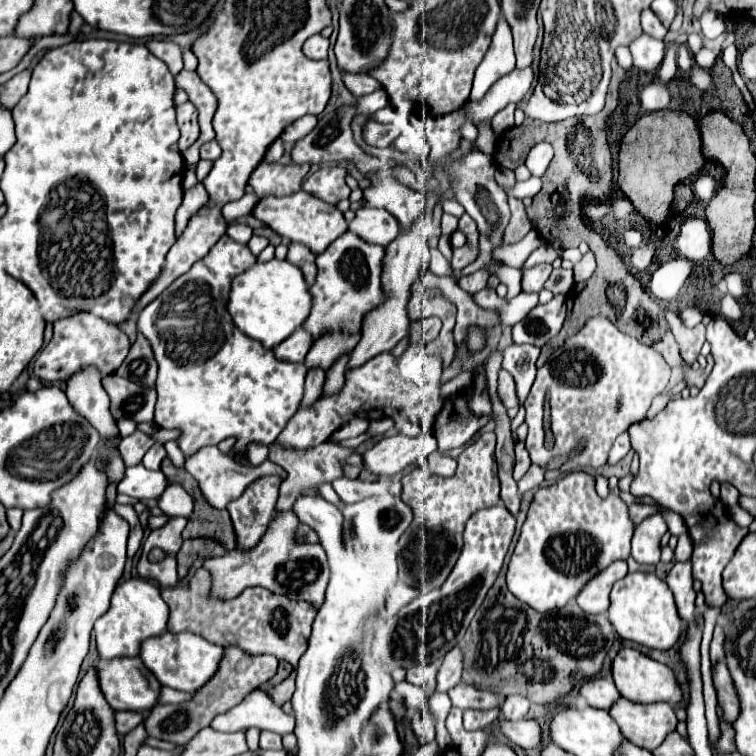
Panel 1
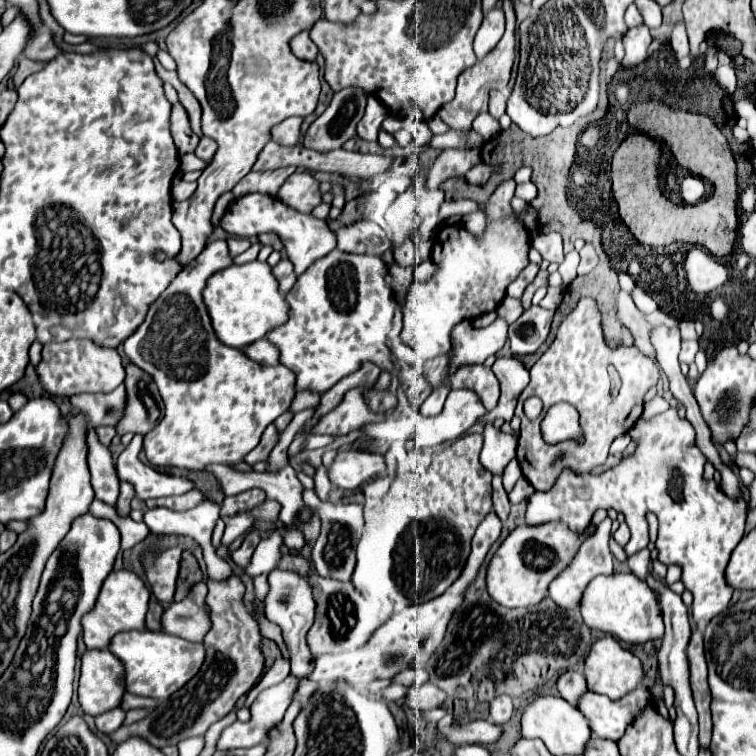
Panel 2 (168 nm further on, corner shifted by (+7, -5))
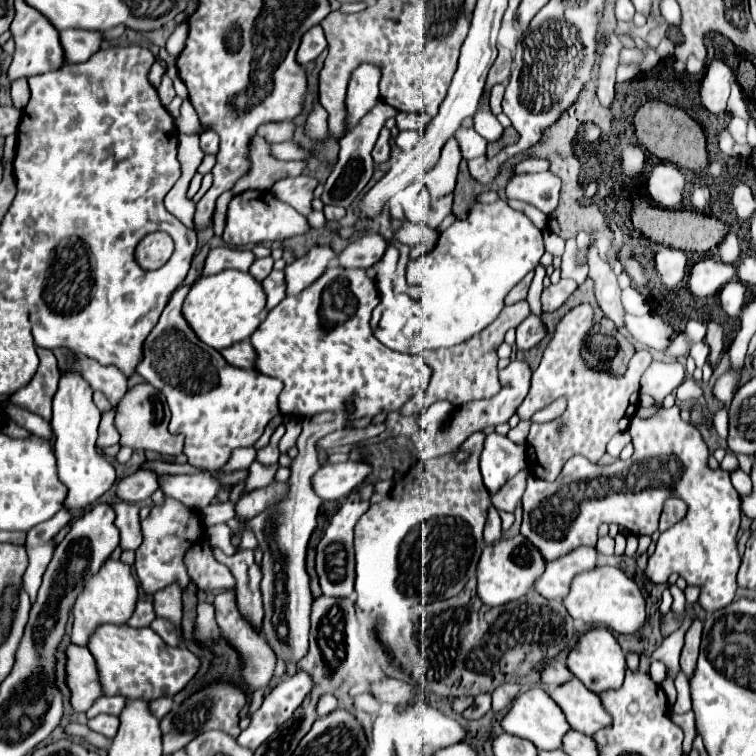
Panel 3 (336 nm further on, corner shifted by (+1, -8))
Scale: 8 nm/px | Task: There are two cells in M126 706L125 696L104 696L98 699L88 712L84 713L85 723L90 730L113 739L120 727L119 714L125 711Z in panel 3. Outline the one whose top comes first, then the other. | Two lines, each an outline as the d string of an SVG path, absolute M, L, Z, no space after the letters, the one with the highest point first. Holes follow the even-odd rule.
M104 696L98 699L97 702L90 707L90 710L84 713L84 716L86 719L94 718L94 716L101 713L119 716L121 712L125 711L126 706L127 698L125 698L125 696Z
M101 713L85 720L90 730L98 732L107 738L115 738L120 727L120 717L112 714Z

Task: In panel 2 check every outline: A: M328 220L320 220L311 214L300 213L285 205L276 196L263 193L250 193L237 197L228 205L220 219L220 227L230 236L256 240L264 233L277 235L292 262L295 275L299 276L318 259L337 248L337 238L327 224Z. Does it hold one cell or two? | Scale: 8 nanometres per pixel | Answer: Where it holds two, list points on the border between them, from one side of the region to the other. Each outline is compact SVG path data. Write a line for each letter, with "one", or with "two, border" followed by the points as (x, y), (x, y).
A: one

